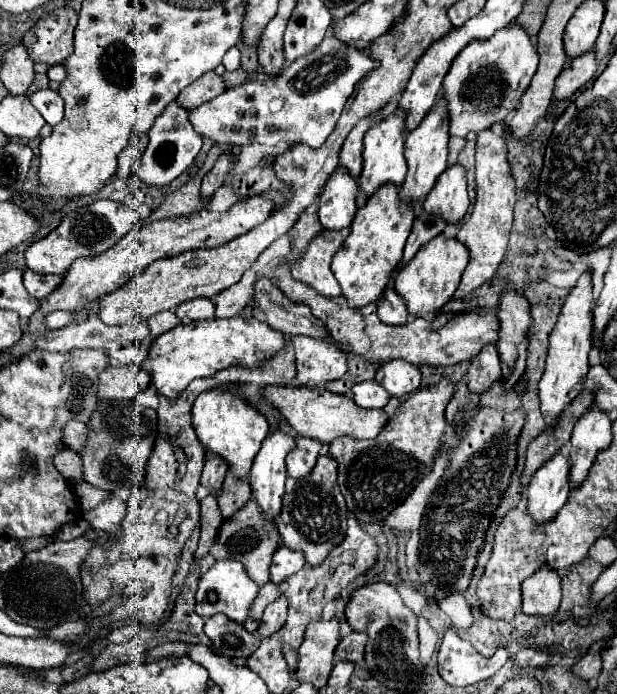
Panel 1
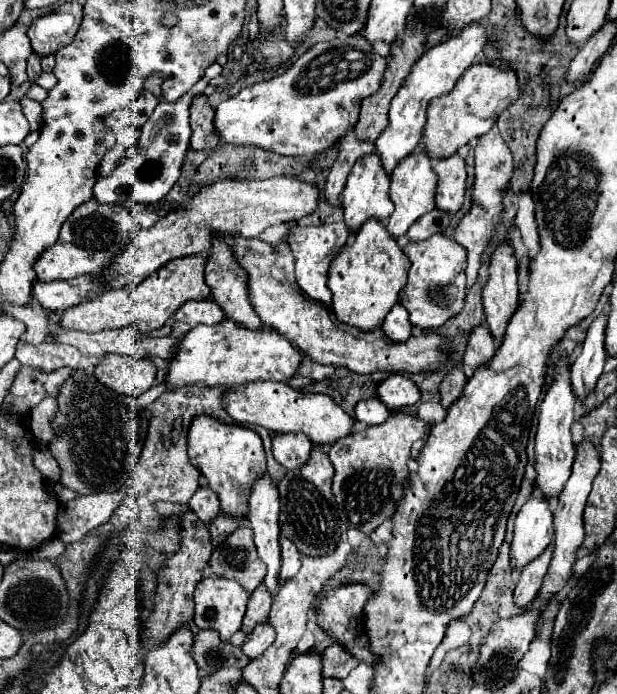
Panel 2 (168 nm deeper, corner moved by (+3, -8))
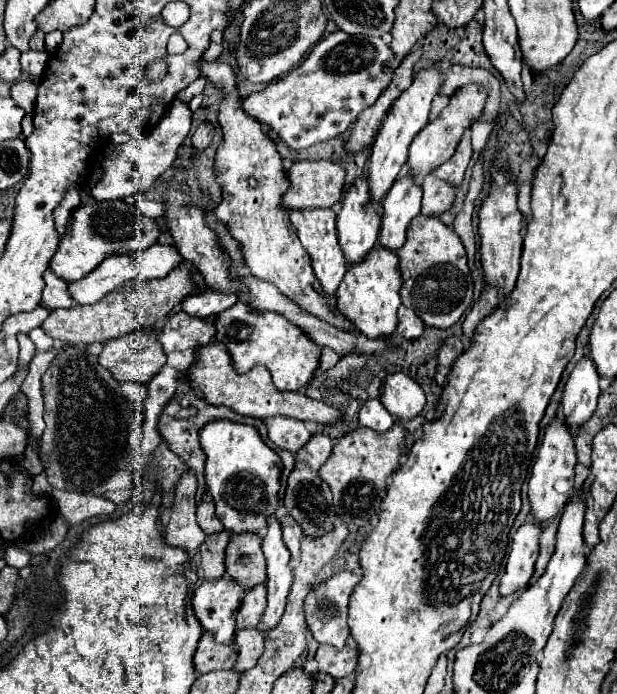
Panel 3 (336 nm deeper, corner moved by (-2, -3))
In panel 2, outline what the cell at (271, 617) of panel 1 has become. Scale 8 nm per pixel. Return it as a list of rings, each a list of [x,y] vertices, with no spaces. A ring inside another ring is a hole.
[[[261,622],[253,628],[253,632],[247,636],[245,644],[241,646],[241,650],[249,656],[249,658],[257,658],[261,656],[269,644],[273,644],[275,640],[275,628],[269,622]]]

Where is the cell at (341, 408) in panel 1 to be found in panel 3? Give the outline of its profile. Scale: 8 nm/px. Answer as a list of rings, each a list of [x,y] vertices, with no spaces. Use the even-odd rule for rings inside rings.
[[[218,341],[198,347],[190,369],[182,377],[188,379],[190,383],[194,381],[198,385],[206,403],[226,405],[232,411],[246,415],[246,417],[266,419],[266,417],[274,417],[274,415],[286,415],[292,419],[316,421],[316,423],[336,423],[338,421],[338,411],[334,411],[334,407],[326,407],[326,403],[314,401],[314,399],[306,397],[304,393],[278,391],[270,379],[270,371],[264,365],[252,367],[248,373],[238,373],[232,365],[228,349]]]

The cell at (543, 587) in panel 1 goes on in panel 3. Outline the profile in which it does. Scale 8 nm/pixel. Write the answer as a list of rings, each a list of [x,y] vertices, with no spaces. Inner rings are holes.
[[[556,515],[556,517],[554,517],[550,523],[546,523],[544,529],[542,529],[542,535],[540,535],[540,555],[538,555],[538,561],[536,561],[536,571],[534,571],[534,575],[532,575],[530,581],[536,581],[536,579],[544,573],[544,569],[546,569],[546,565],[548,565],[552,553],[554,553],[558,523],[560,523],[560,515]]]

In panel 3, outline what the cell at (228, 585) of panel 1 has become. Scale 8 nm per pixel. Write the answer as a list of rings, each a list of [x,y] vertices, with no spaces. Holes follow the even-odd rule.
[[[224,575],[222,579],[216,581],[204,581],[192,595],[192,611],[198,619],[198,623],[202,625],[202,629],[206,633],[210,633],[214,637],[216,643],[224,643],[228,645],[234,629],[236,629],[236,611],[238,611],[238,603],[242,601],[244,589],[238,587],[238,583],[234,583],[232,579],[228,579],[228,575]]]

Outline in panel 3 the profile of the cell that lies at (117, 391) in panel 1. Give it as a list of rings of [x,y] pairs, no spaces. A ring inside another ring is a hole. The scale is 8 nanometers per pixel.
[[[154,327],[152,329],[134,329],[118,339],[106,341],[104,349],[98,357],[100,365],[106,367],[114,375],[114,379],[118,379],[118,381],[148,383],[160,371],[160,367],[166,363],[166,353],[158,341],[158,333],[160,331]]]

